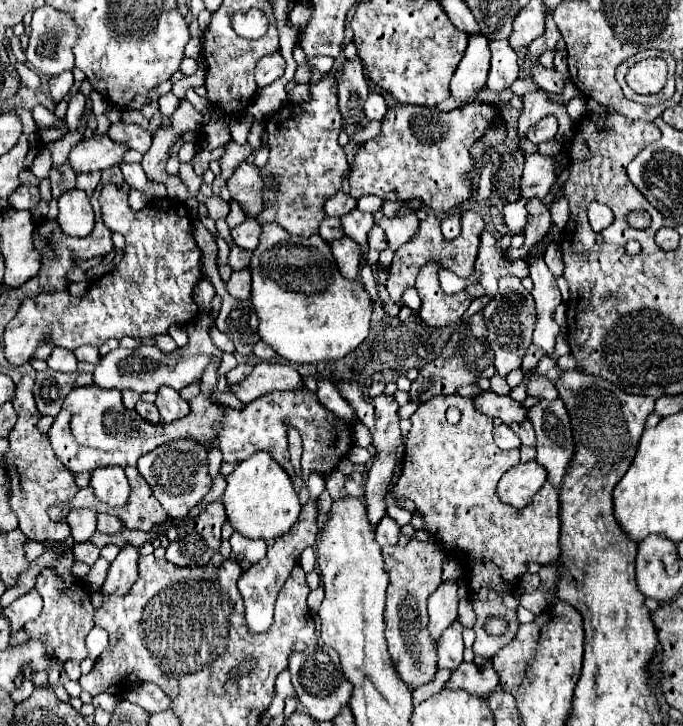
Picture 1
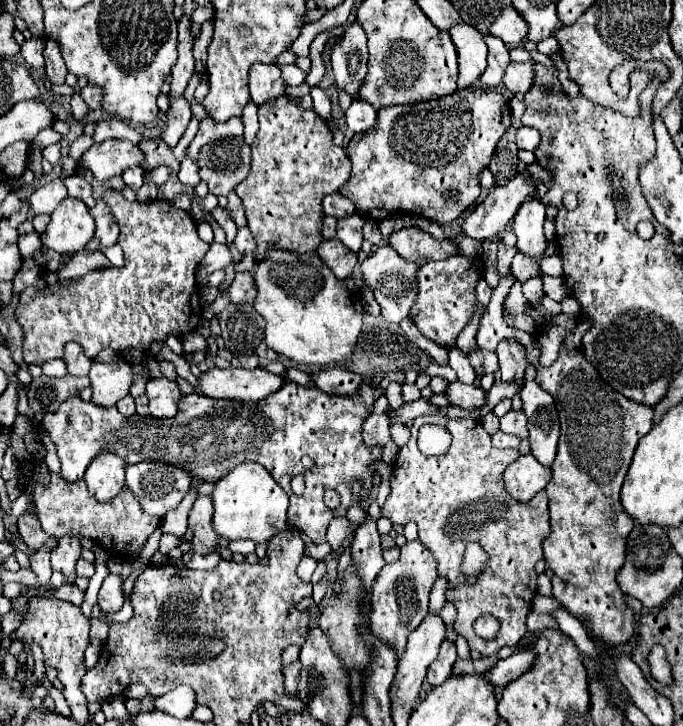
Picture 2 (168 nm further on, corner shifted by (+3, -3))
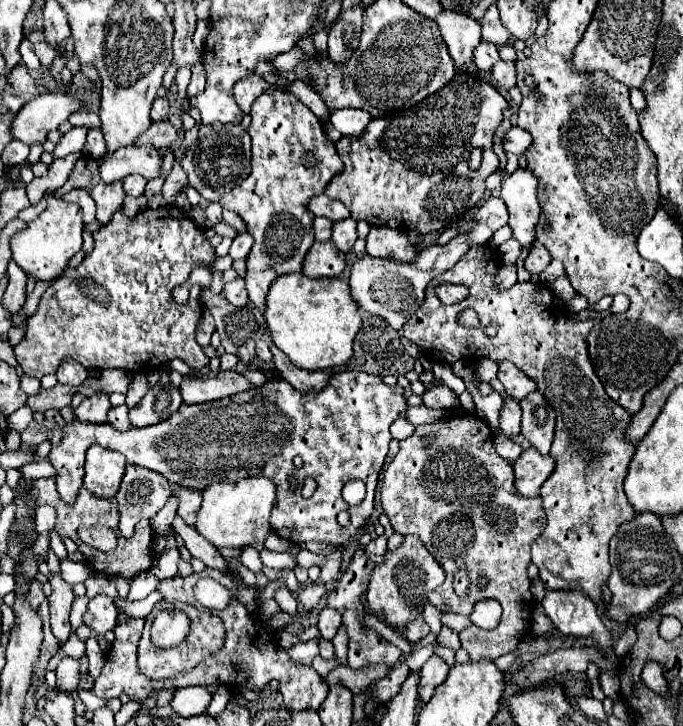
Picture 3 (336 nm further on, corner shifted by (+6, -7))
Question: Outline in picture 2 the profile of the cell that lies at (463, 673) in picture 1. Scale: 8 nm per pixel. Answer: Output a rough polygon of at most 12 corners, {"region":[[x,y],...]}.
{"region":[[533,651],[501,659],[485,679],[505,687],[535,663]]}

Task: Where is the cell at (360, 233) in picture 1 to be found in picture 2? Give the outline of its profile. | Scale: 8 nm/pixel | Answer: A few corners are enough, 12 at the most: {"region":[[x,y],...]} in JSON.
{"region":[[363,215],[339,219],[337,237],[355,253],[363,243]]}

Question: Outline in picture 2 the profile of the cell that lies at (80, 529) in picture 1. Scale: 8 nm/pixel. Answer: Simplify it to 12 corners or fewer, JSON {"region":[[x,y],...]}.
{"region":[[63,537],[51,551],[51,567],[75,585],[71,575],[81,557],[79,537]]}

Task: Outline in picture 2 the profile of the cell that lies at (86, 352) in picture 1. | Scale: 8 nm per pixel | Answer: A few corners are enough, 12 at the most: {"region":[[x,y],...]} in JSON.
{"region":[[75,341],[65,345],[67,373],[81,377],[89,373],[91,359]]}

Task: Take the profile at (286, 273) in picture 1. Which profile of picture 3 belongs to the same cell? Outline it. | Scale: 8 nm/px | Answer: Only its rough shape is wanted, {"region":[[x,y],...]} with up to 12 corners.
{"region":[[348,283],[270,285],[278,349],[308,371],[344,365],[360,331]]}

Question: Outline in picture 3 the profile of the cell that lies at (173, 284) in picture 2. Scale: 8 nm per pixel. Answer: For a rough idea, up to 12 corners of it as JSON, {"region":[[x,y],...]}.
{"region":[[178,207],[116,211],[14,347],[24,373],[210,359],[214,249]]}

